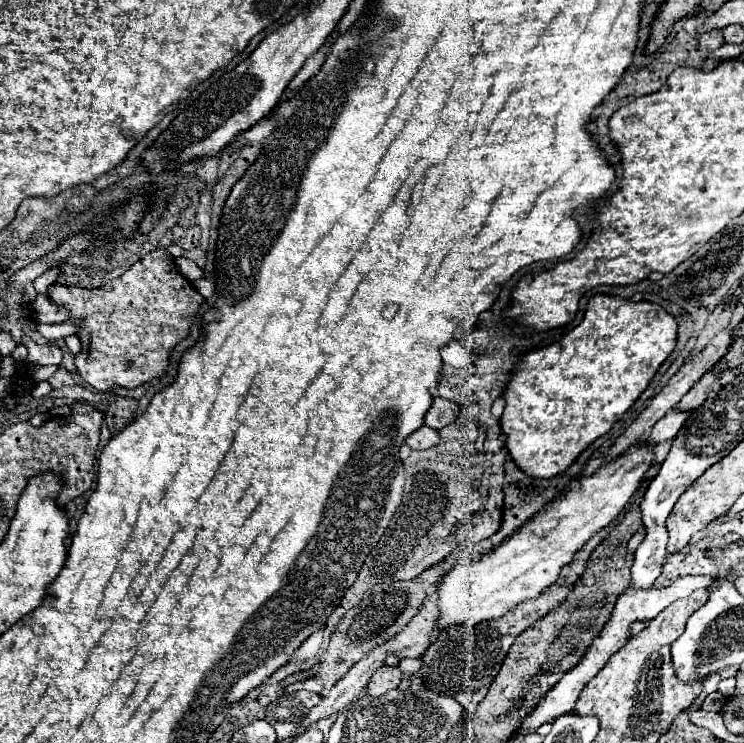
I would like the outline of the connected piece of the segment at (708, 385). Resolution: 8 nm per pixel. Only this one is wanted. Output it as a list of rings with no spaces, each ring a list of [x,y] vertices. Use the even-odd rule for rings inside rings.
[[[706,372],[688,392],[686,396],[680,400],[680,404],[676,406],[676,410],[680,412],[692,412],[696,410],[704,400],[714,398],[720,392],[722,384],[718,382],[718,376],[714,376],[712,372]]]

